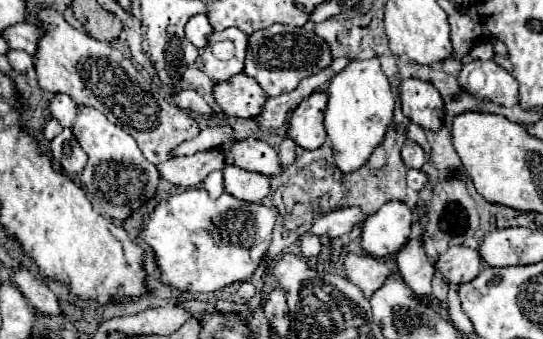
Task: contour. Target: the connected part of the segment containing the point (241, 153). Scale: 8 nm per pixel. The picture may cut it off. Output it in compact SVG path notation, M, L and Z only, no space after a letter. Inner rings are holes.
M258 139L236 141L226 155L228 155L228 163L234 163L246 171L256 171L266 177L282 173L278 153L268 143Z

